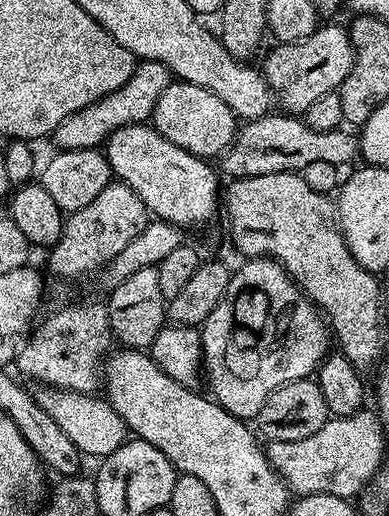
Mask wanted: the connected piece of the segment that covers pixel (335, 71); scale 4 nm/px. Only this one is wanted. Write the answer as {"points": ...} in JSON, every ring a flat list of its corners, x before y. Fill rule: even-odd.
{"points":[[337,24,318,27,312,36,299,42,277,44,274,52,265,60,263,75,276,103,282,104,289,114,303,114,311,102,323,94,338,91,353,65,353,43,348,27]]}

